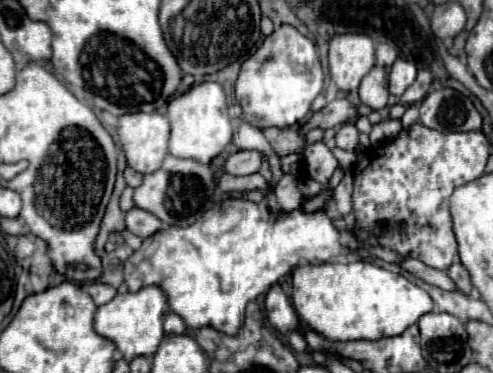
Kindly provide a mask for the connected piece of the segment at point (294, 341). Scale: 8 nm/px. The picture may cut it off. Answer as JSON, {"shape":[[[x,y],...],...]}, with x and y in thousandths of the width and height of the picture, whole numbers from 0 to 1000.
{"shape":[[[600,887],[584,898],[584,922],[596,944],[621,944],[623,938],[617,903]]]}

